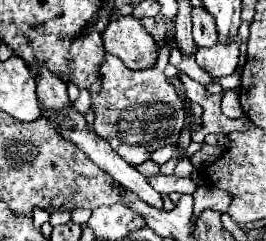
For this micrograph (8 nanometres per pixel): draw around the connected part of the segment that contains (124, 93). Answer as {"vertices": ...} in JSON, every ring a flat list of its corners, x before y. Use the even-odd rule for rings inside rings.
{"vertices":[[161,44,157,52,157,62,149,70,129,70,117,56,111,54,105,54,105,60,101,64,103,88,93,98,93,128,131,166,149,160,149,156,161,146,177,144,179,132,185,124,183,102,163,74,163,68,167,66,173,48,177,48,177,44]]}

